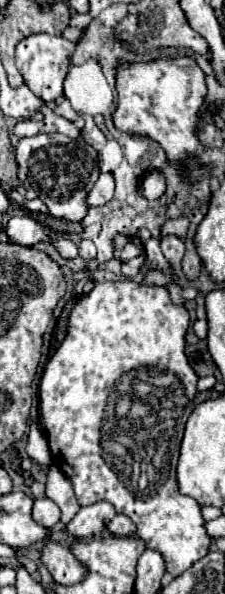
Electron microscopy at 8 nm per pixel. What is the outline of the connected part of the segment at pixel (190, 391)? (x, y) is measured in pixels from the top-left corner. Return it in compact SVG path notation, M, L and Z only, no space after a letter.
M105 281L105 283L97 283L95 289L81 297L79 303L73 307L71 315L69 315L69 325L67 325L67 337L63 339L63 343L59 345L59 349L55 351L55 355L49 359L49 363L45 365L41 383L39 383L39 407L41 407L41 421L43 421L43 429L49 441L49 449L51 449L51 457L53 457L53 465L59 467L73 483L75 487L75 495L79 499L79 505L91 505L91 503L99 503L99 501L109 501L117 513L127 515L135 525L137 525L137 537L145 541L147 549L155 549L163 555L165 559L165 569L167 573L183 573L187 571L195 561L199 561L203 555L207 555L209 551L209 535L205 531L205 521L201 517L201 507L193 497L181 495L179 487L177 487L177 475L175 475L175 467L177 467L177 457L179 457L179 445L183 439L183 429L185 423L193 411L193 403L195 403L195 395L197 395L197 373L193 371L193 367L189 365L187 357L185 357L185 333L189 327L189 313L185 307L177 307L171 303L169 293L155 293L155 287L147 287L147 285L139 285L133 281Z

